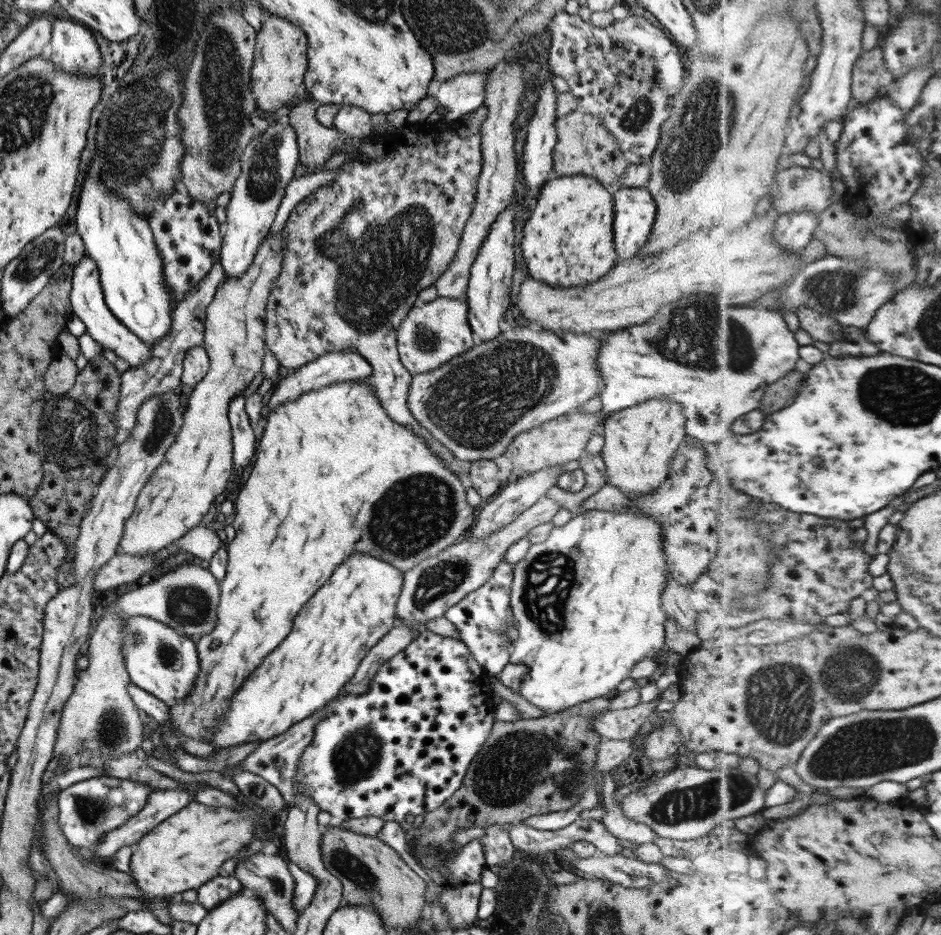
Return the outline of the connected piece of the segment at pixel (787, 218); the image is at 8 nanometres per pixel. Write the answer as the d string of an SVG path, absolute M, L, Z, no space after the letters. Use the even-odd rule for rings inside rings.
M814 212L783 213L774 225L774 239L788 251L803 252L814 238L820 216Z

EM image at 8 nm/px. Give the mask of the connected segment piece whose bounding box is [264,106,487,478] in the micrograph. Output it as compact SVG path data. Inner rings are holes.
M483 106L475 109L469 115L469 120L449 121L441 119L437 123L428 123L425 120L419 120L415 123L407 123L405 129L394 129L390 134L373 136L371 139L360 143L359 138L344 136L342 144L338 144L336 149L340 152L353 152L353 157L341 166L337 167L335 179L315 189L309 196L297 203L289 213L282 229L282 237L286 240L286 250L282 258L281 272L277 275L275 282L271 285L269 296L266 300L265 317L264 317L264 343L265 347L273 356L278 364L291 370L321 356L324 352L347 351L360 354L368 360L371 365L372 373L370 374L370 386L373 386L375 394L382 404L383 410L391 420L402 424L405 428L411 429L418 437L423 437L426 445L454 472L459 478L461 472L455 457L437 440L435 440L415 419L412 418L407 408L406 396L411 380L411 374L403 368L401 361L398 359L396 349L395 331L399 323L403 322L407 311L416 305L416 299L419 292L427 287L433 286L437 277L447 268L447 265L454 257L462 228L469 218L473 203L475 202L475 187L477 178L480 174L481 166L481 133L482 122L487 116L487 110Z

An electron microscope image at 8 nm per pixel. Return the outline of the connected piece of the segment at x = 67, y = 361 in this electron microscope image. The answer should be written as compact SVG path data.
M59 355L48 364L43 375L45 390L52 395L66 393L79 376L74 360L67 355Z

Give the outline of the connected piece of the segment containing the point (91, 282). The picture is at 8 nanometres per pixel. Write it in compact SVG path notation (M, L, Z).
M84 255L74 269L70 280L70 311L85 325L85 333L105 348L110 348L113 354L127 361L128 368L141 366L151 356L151 346L141 342L128 328L125 328L115 316L109 312L98 279L96 264Z

